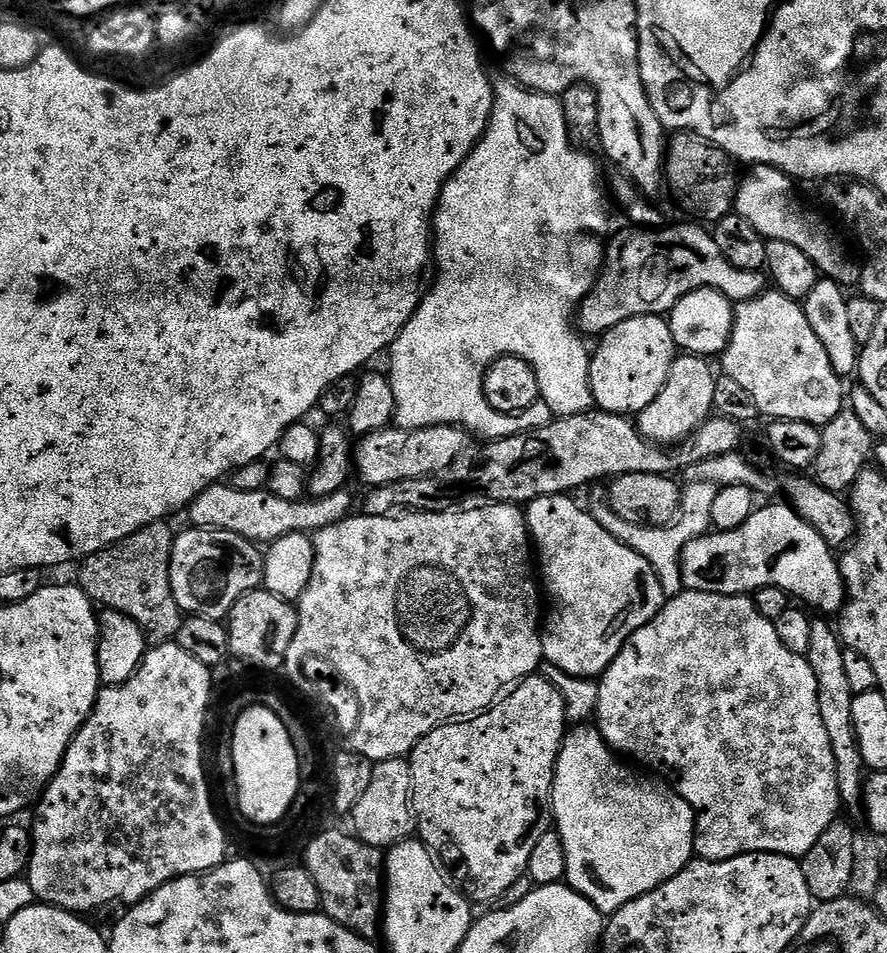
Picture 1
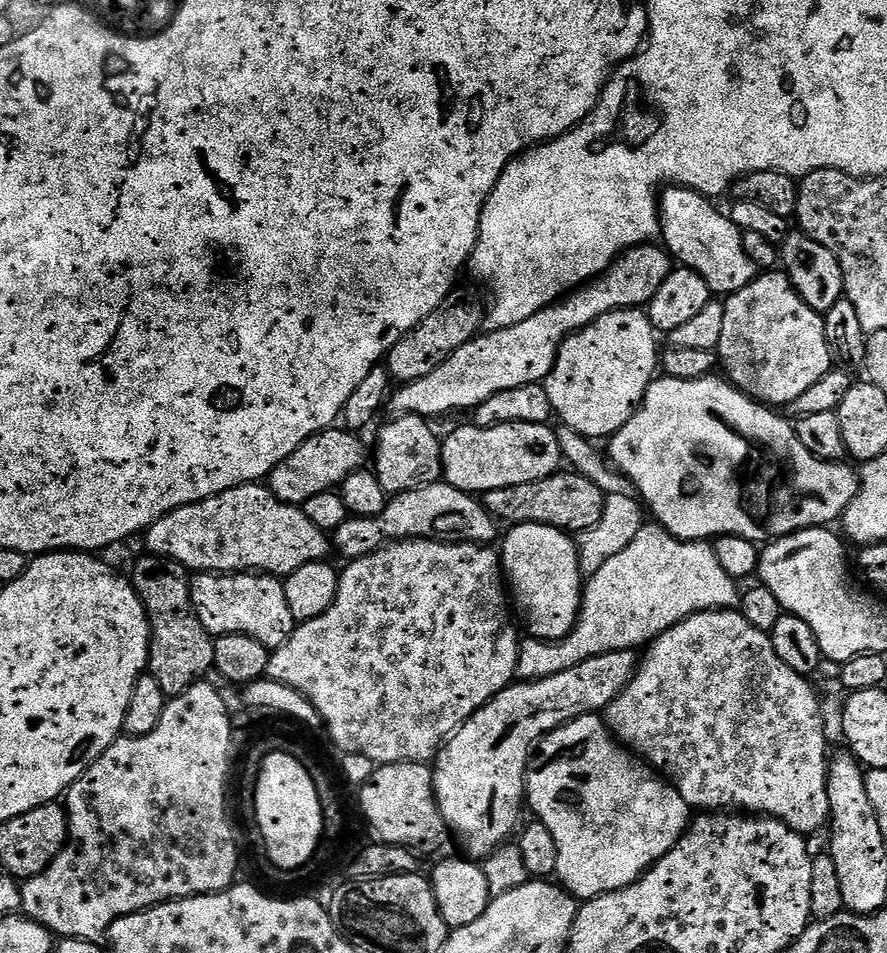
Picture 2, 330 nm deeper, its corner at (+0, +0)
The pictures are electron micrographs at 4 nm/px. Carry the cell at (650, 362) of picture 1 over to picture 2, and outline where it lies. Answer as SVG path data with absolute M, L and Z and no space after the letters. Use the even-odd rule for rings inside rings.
M622 308L618 312L608 312L602 318L598 318L594 323L584 329L582 332L577 332L575 336L568 337L563 344L560 345L560 353L556 355L556 361L552 367L552 373L548 375L546 387L550 394L550 402L552 403L552 411L558 417L560 416L560 424L565 428L572 428L579 436L589 438L597 438L596 436L604 436L610 438L622 426L626 426L626 422L630 422L630 418L636 413L637 408L644 403L644 395L646 390L652 385L654 377L658 372L658 351L656 352L656 339L658 333L652 326L652 321L648 319L648 313L644 310L634 308Z

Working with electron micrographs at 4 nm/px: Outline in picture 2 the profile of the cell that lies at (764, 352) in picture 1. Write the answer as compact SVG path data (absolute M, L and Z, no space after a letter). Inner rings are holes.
M770 270L757 275L750 286L727 297L723 305L722 337L716 349L717 357L732 386L757 403L776 408L786 406L833 369L834 354L825 334L824 316L797 294L786 272Z

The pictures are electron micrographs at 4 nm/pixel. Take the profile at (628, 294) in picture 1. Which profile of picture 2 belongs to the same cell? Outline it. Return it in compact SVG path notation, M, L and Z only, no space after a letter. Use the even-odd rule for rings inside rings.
M649 242L640 244L636 248L629 248L616 261L607 268L603 274L595 277L587 286L565 295L563 299L555 304L549 304L538 314L526 318L526 322L518 322L518 326L503 328L497 332L485 331L477 335L475 340L466 342L434 374L426 374L426 378L418 378L418 382L410 382L397 387L390 396L393 413L396 416L444 416L447 412L464 412L474 410L486 402L486 398L494 398L502 390L510 390L514 386L530 386L531 384L544 384L548 375L552 373L552 367L556 361L556 355L560 353L560 345L570 336L582 332L590 327L598 318L602 318L608 312L618 312L622 308L639 309L652 303L654 294L662 290L662 282L674 270L674 261L667 251L659 243Z

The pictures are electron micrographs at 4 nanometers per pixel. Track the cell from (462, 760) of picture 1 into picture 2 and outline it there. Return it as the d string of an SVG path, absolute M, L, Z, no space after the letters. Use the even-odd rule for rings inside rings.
M635 651L607 652L541 680L513 682L503 688L490 703L479 708L453 736L448 737L434 757L432 781L444 823L447 824L449 833L460 839L465 857L487 858L501 845L507 845L513 839L514 833L522 824L520 811L525 811L526 808L526 781L530 771L528 759L531 756L533 759L534 749L548 733L561 724L567 724L578 716L591 716L607 710L614 698L618 698L618 694L628 688L637 667L638 656Z

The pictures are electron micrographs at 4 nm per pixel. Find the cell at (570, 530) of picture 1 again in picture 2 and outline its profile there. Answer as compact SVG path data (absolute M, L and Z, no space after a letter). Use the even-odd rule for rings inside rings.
M513 524L502 547L502 567L510 585L510 600L524 615L527 635L541 642L565 640L580 616L585 577L580 571L576 540L569 533L545 524Z

